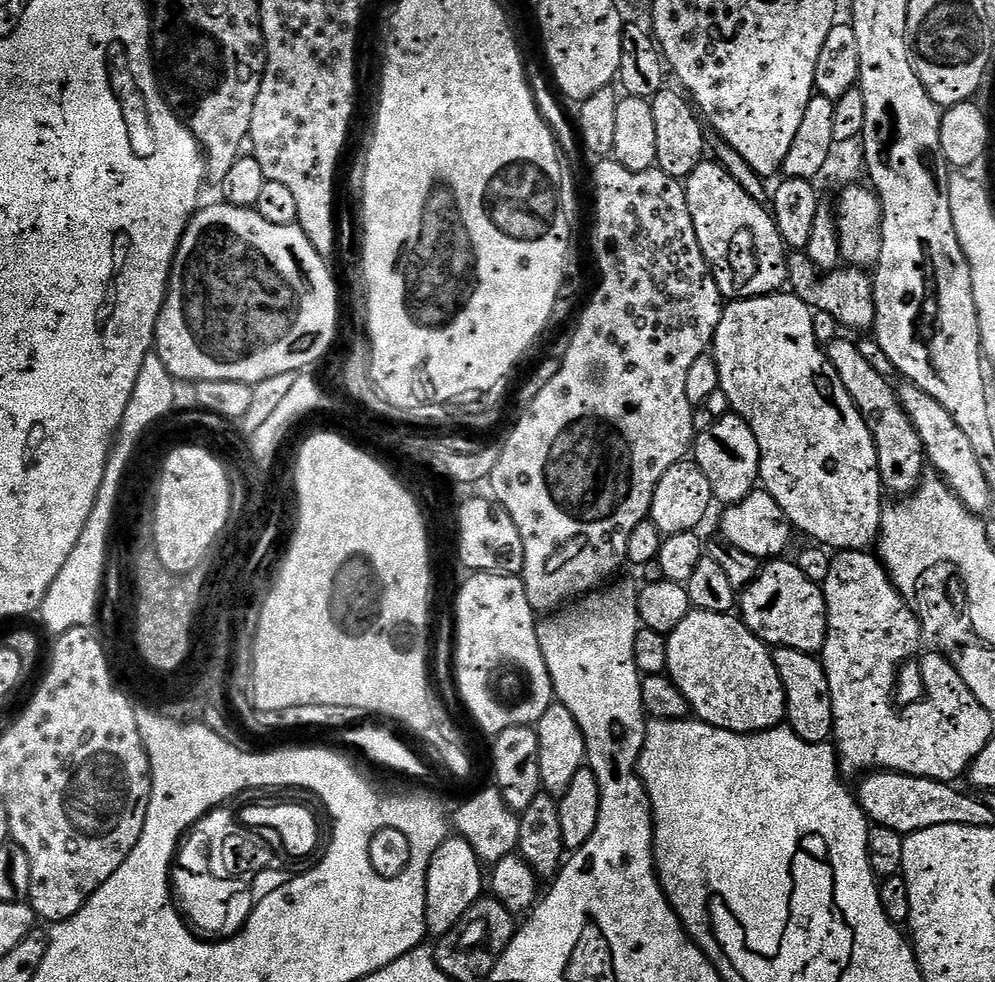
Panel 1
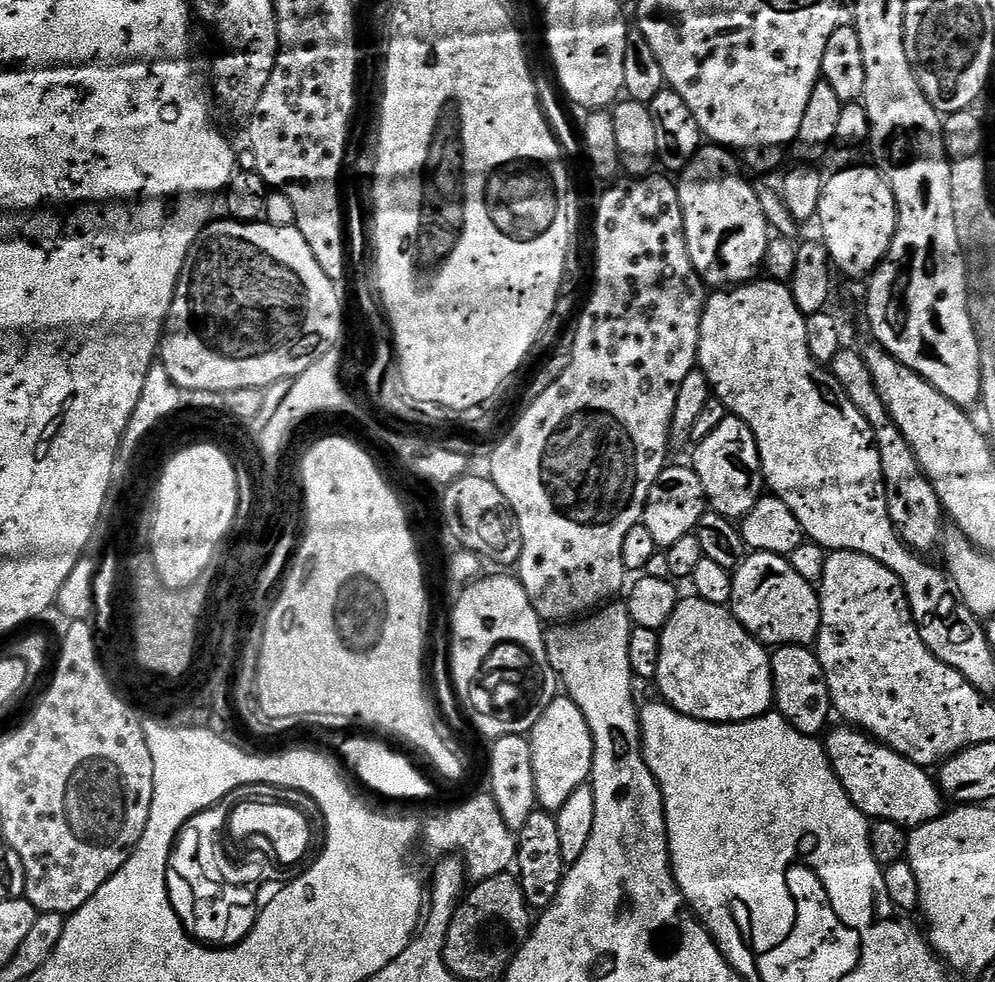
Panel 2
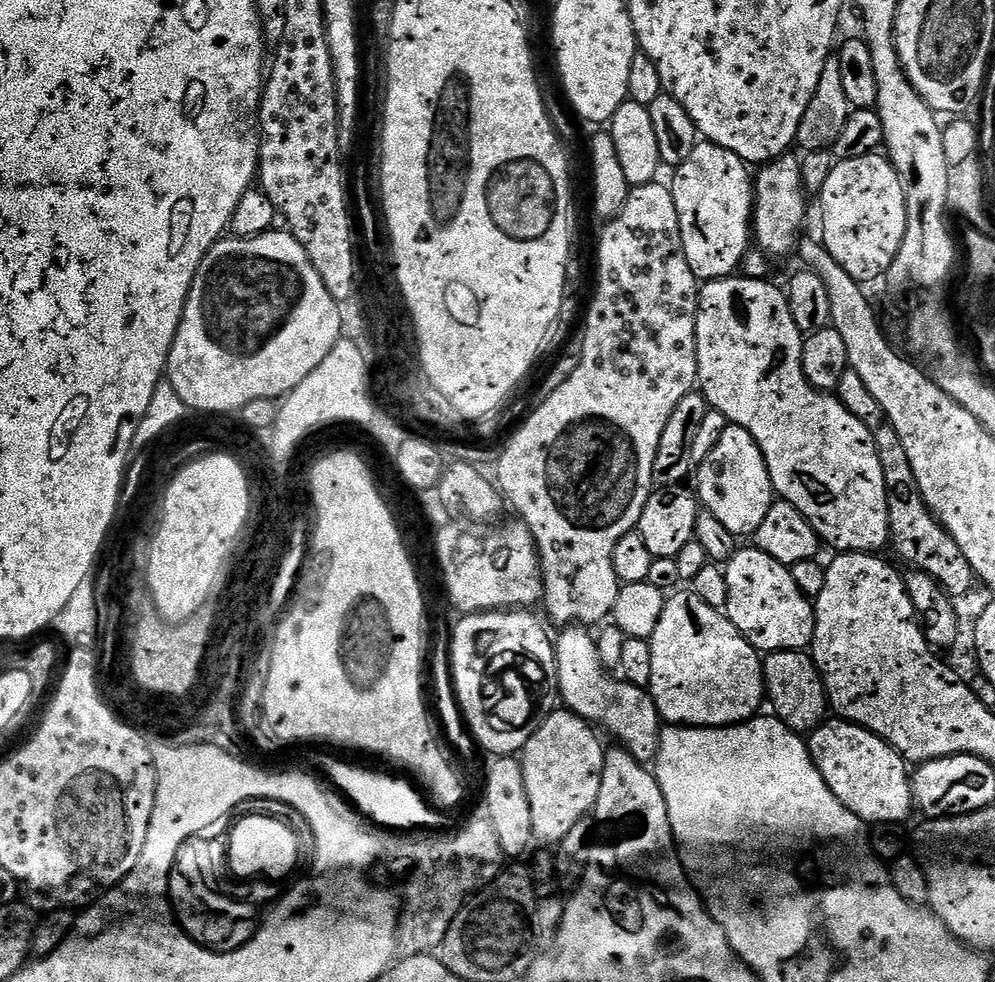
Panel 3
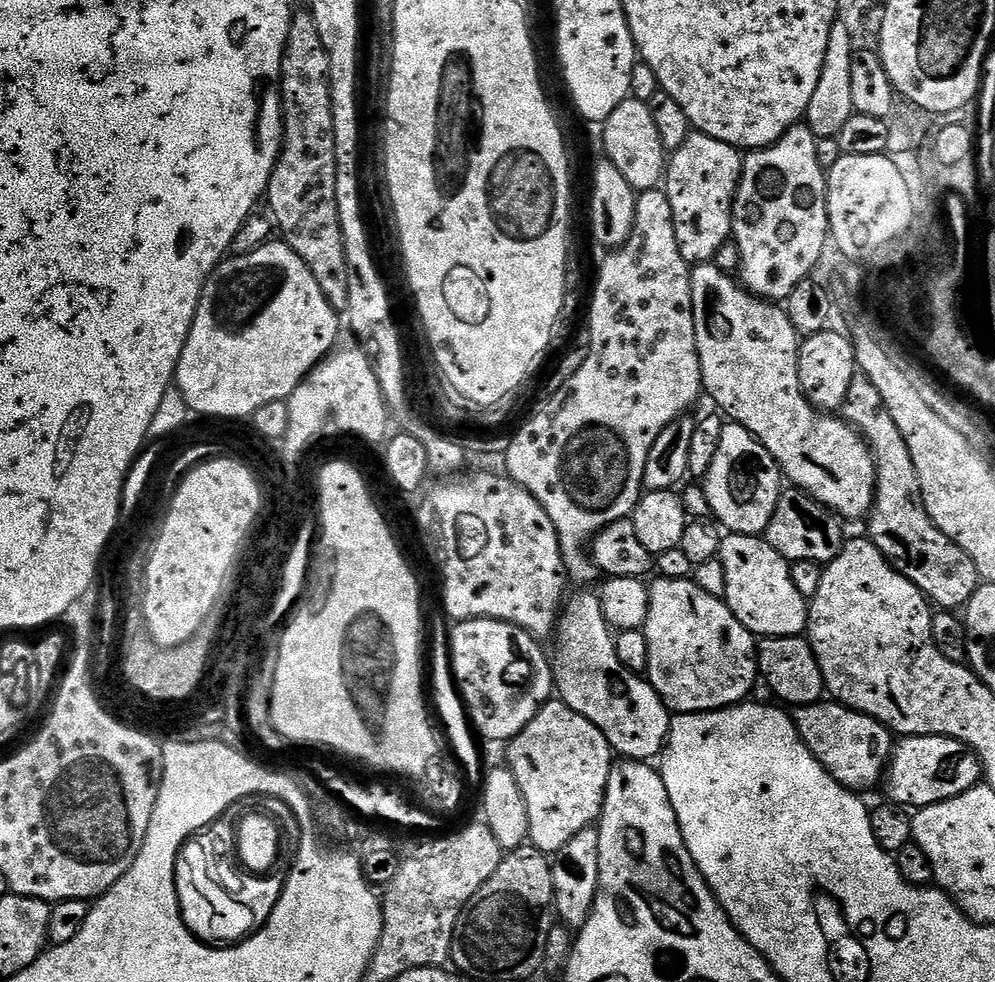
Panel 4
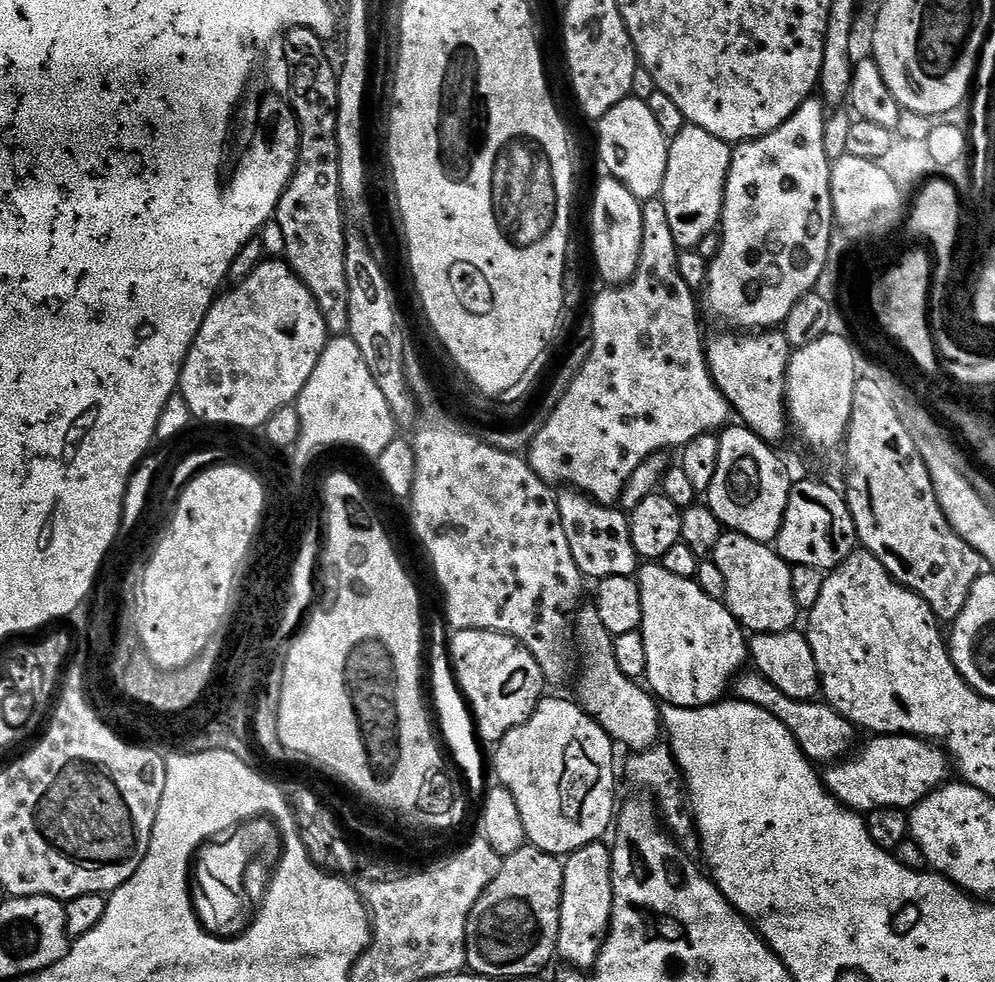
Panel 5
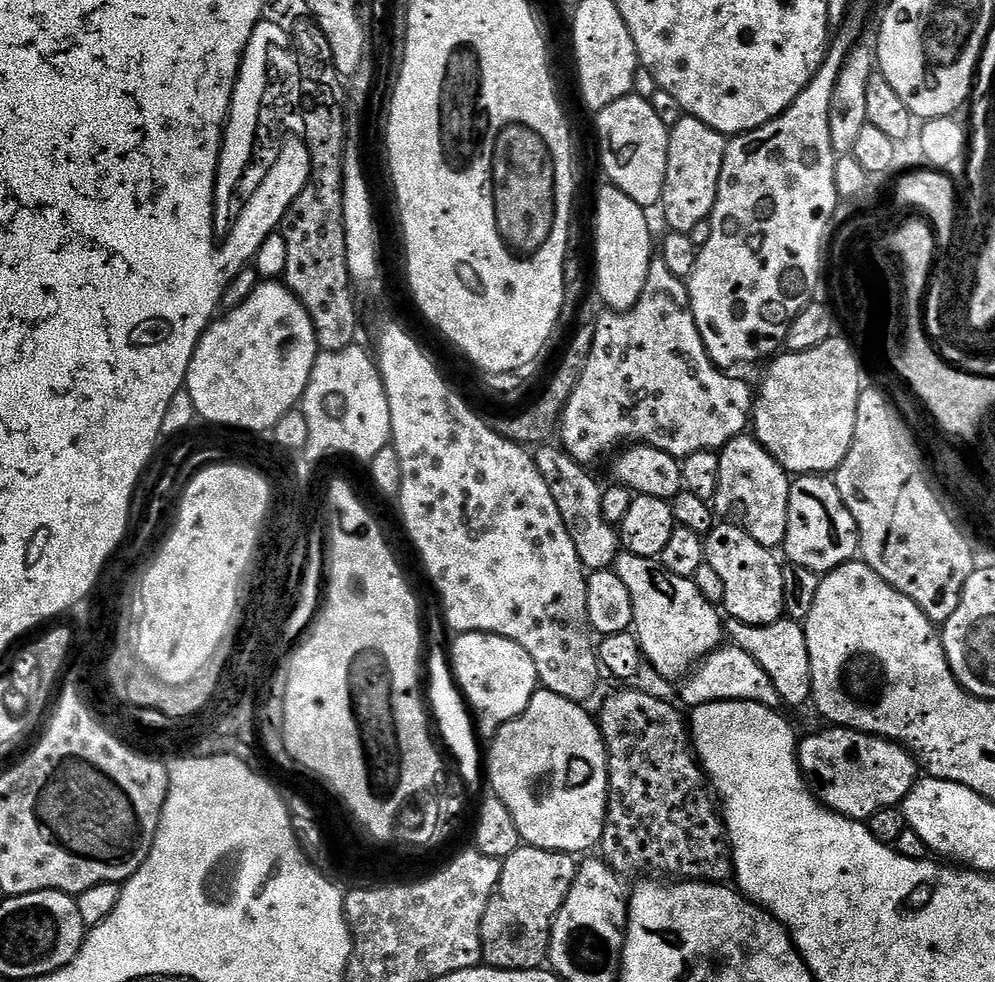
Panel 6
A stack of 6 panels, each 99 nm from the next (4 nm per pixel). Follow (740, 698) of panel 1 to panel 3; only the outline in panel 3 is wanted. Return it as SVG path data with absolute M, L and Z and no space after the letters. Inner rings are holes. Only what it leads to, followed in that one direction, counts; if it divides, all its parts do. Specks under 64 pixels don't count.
M676 590L664 601L662 618L650 637L650 682L648 688L665 721L685 726L727 726L751 720L766 700L761 653L734 626L721 609L710 606L695 591Z

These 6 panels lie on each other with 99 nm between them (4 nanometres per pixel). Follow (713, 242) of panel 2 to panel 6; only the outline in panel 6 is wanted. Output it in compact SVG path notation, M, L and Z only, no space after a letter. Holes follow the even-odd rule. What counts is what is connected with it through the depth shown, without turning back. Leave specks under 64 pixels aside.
M681 115L680 120L670 129L662 209L664 220L671 231L690 233L696 223L711 217L727 149L728 140L721 132L693 116Z

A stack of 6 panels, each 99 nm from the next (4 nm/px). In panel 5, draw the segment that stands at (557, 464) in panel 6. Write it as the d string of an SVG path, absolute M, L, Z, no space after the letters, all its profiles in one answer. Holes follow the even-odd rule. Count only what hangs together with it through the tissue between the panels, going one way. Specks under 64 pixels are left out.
M560 494L556 497L556 505L566 530L566 542L570 542L570 554L574 554L574 562L578 562L581 576L592 582L635 577L642 558L634 550L634 542L630 539L628 516L616 506L598 504L587 498L576 499L580 500L572 500L568 504L567 498Z

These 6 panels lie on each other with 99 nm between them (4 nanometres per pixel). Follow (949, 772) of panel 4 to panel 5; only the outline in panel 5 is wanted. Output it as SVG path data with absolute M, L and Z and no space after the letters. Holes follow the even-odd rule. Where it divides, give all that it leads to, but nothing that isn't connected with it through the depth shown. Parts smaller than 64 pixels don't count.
M876 734L869 740L872 741L861 752L859 750L853 751L843 760L835 761L822 776L824 785L832 793L834 799L845 804L853 812L867 814L876 808L911 810L917 804L921 804L931 792L935 792L937 788L943 788L945 784L949 783L950 757L943 747L919 736L899 734Z

